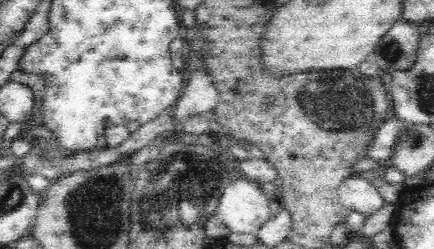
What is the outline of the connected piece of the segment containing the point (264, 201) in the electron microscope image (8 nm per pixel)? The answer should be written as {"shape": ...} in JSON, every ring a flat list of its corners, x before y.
{"shape":[[241,177,236,181,230,180,222,192,216,213,222,224,232,233,252,233,257,231,270,219,270,195,261,189,261,185]]}

